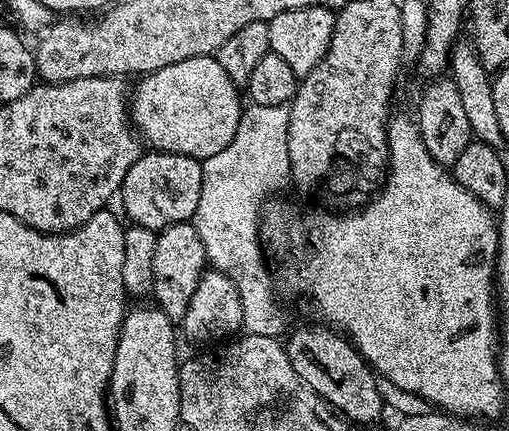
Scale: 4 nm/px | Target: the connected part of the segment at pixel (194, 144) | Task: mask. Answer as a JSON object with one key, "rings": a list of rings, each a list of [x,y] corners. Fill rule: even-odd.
{"rings":[[[210,55],[207,57],[196,57],[195,59],[183,59],[183,63],[171,63],[171,67],[163,67],[154,73],[144,74],[138,81],[141,82],[138,83],[137,90],[132,90],[131,93],[131,125],[143,138],[146,146],[163,153],[178,153],[179,155],[204,159],[211,155],[216,155],[219,151],[223,151],[223,147],[227,147],[227,143],[231,143],[231,139],[235,139],[235,127],[239,127],[243,97],[241,101],[240,95],[237,94],[240,93],[238,85],[229,78],[227,71],[223,71],[223,67],[219,67],[216,56]]]}

